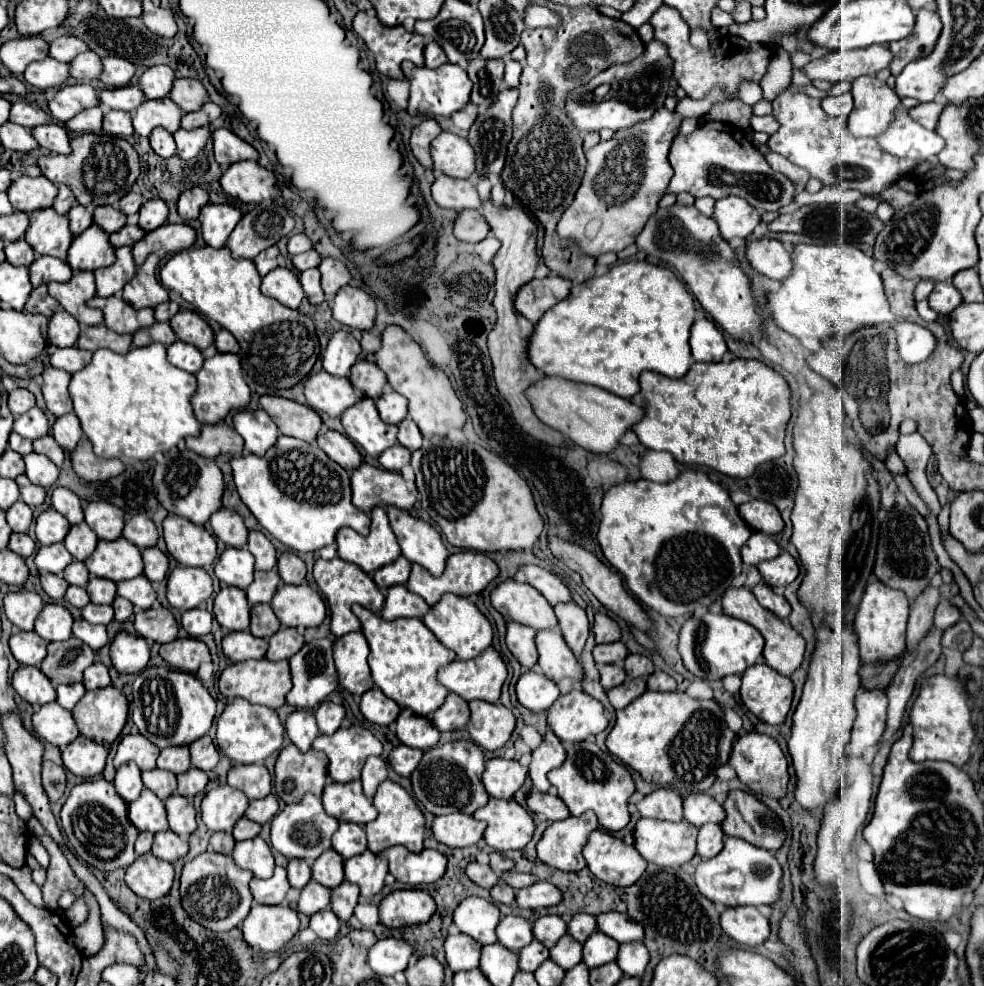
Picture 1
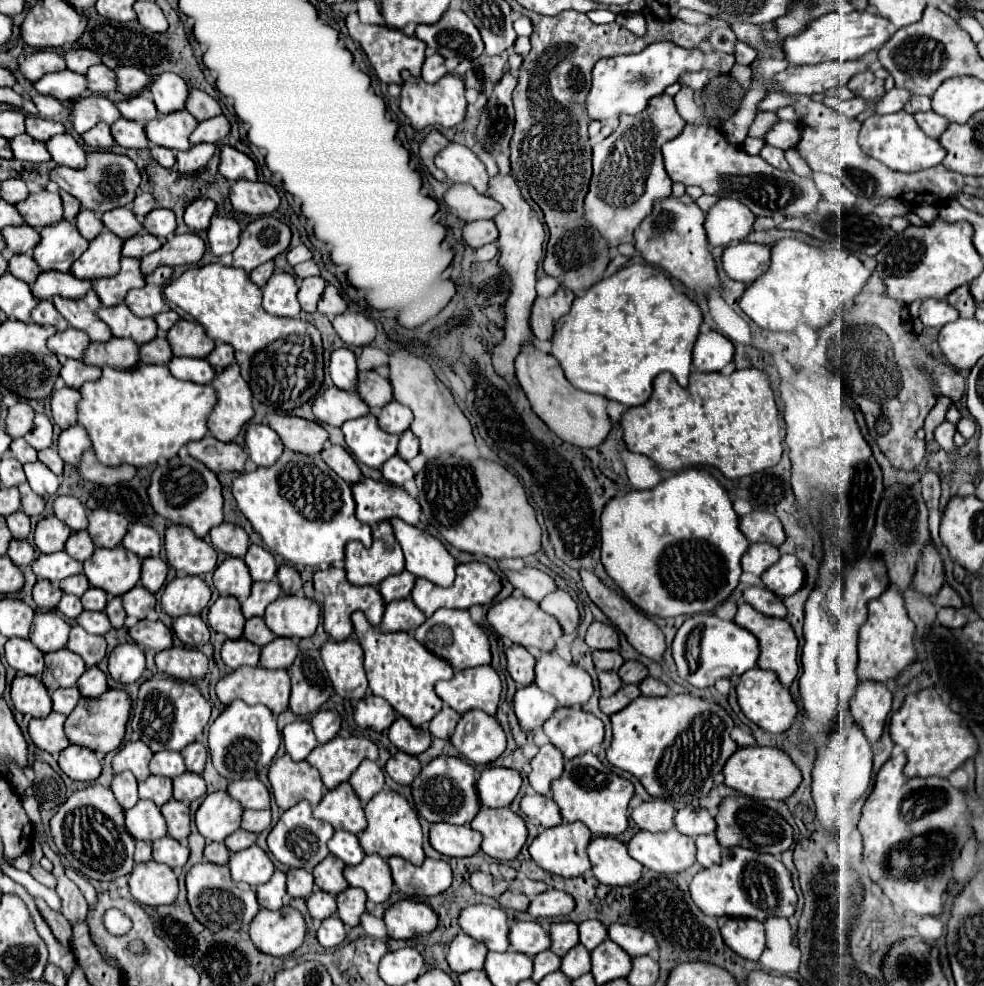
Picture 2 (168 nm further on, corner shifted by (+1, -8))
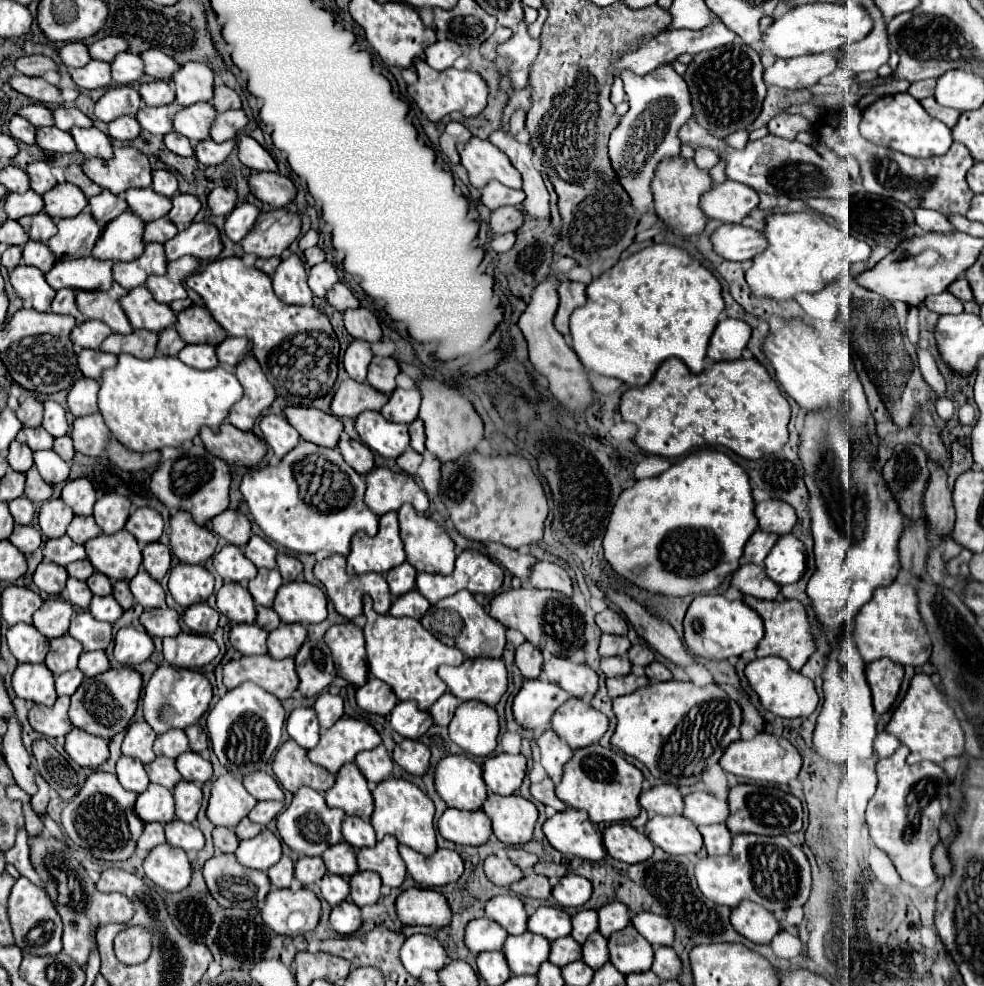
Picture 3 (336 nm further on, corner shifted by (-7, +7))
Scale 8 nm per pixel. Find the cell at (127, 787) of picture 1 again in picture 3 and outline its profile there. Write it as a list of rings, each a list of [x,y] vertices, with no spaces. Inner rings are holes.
[[[121,757],[117,761],[117,777],[121,781],[121,785],[127,789],[127,791],[135,791],[135,793],[141,793],[149,787],[149,777],[145,773],[145,767],[139,759],[133,759],[133,757]]]

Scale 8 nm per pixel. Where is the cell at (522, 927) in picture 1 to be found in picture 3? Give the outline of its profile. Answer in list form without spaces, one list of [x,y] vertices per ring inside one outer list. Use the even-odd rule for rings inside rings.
[[[541,905],[527,923],[527,929],[531,933],[543,935],[549,941],[555,941],[559,937],[567,937],[571,935],[571,917],[567,911],[559,909],[559,907],[549,907],[549,905]]]

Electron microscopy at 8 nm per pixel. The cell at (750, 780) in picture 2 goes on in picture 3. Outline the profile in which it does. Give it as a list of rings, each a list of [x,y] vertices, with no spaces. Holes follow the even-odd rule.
[[[757,733],[749,741],[739,739],[731,747],[727,747],[719,765],[723,767],[723,771],[733,773],[737,777],[747,777],[751,781],[769,781],[769,783],[785,785],[791,779],[795,779],[797,773],[801,771],[801,755],[787,739],[775,737],[775,735],[769,735],[769,733]]]

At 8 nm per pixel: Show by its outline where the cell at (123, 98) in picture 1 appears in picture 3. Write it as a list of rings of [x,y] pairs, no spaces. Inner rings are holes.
[[[167,81],[141,83],[139,93],[141,93],[143,103],[149,107],[161,107],[161,105],[169,105],[175,101],[175,91],[173,91],[171,83],[167,83]]]

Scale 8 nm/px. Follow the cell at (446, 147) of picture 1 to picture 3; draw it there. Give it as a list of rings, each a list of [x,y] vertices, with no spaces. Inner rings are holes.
[[[471,137],[469,143],[459,143],[457,149],[461,155],[461,165],[469,171],[469,181],[473,187],[481,189],[489,181],[499,181],[511,189],[521,189],[519,171],[491,141]]]

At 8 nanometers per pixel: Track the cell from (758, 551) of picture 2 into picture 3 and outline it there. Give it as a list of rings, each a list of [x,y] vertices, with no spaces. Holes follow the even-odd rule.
[[[757,529],[749,541],[745,543],[745,549],[743,549],[743,559],[755,563],[755,565],[763,565],[763,557],[767,557],[767,553],[771,551],[771,547],[775,545],[779,537],[775,533],[767,533],[767,531],[761,531]]]

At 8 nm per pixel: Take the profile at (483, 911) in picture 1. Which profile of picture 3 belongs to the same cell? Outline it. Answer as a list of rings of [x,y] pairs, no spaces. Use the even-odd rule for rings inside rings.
[[[499,895],[487,901],[485,915],[497,921],[509,935],[521,935],[527,929],[527,911],[519,897],[515,895]]]

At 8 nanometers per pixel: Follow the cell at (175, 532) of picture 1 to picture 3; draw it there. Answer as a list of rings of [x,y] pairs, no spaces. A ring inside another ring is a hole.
[[[177,511],[171,521],[171,551],[177,555],[183,563],[205,563],[209,557],[213,557],[217,547],[217,537],[197,525],[193,517],[187,511]]]

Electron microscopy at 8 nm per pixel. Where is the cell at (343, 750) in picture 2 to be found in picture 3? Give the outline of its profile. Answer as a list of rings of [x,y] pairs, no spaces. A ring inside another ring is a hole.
[[[339,719],[329,727],[317,747],[307,751],[307,757],[325,767],[329,773],[337,773],[345,763],[351,763],[359,751],[373,749],[381,743],[379,733],[365,721],[357,719]]]

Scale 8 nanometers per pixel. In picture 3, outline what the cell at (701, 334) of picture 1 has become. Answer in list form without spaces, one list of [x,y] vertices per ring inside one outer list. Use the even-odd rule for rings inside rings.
[[[721,319],[711,337],[707,355],[713,361],[735,361],[741,359],[743,349],[751,337],[751,327],[741,319]]]

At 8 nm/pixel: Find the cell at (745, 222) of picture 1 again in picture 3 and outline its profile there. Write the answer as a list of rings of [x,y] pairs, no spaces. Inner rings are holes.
[[[727,179],[721,185],[713,185],[701,197],[701,209],[709,219],[721,223],[741,223],[759,205],[759,193],[747,185]]]

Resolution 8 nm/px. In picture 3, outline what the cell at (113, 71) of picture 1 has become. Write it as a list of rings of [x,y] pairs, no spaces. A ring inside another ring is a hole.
[[[149,49],[141,53],[141,59],[145,63],[145,73],[155,79],[171,79],[175,69],[179,69],[179,63],[159,49]]]

